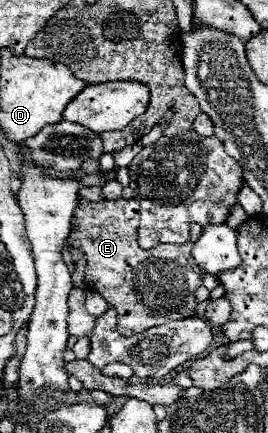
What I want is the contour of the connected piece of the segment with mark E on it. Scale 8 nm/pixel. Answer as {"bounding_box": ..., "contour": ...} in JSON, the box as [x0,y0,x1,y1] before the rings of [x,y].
{"bounding_box":[70,199,202,337],"contour":[[[80,199],[72,219],[76,221],[70,233],[72,247],[80,247],[88,259],[86,283],[116,309],[120,335],[130,337],[148,327],[194,315],[198,305],[194,291],[202,285],[202,271],[194,263],[190,249],[200,237],[202,225],[192,225],[192,237],[184,245],[160,243],[150,251],[142,251],[136,241],[140,221],[136,199],[104,199],[98,203]]]}

